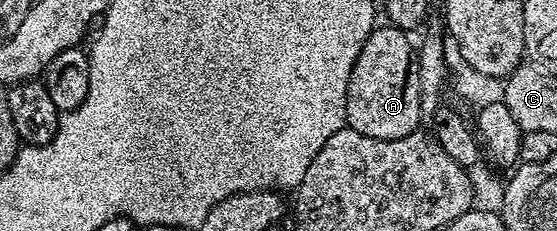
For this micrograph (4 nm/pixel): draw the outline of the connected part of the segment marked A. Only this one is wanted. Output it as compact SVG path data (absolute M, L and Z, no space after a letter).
M377 26L372 29L370 38L366 38L366 42L354 62L354 70L350 74L350 86L346 94L346 124L347 127L358 130L358 134L366 134L370 138L393 140L411 136L419 129L416 127L422 123L420 83L418 82L414 44L412 48L408 39L410 39L409 33L391 26Z

